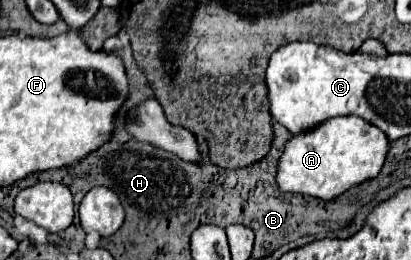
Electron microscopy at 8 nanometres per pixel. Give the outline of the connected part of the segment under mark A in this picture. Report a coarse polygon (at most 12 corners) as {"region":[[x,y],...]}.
{"region":[[357,116],[293,134],[281,192],[331,200],[373,178],[387,136]]}

